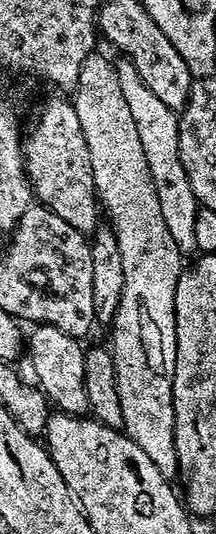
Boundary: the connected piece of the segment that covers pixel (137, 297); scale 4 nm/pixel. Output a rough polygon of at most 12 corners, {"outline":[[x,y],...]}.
{"outline":[[115,65],[73,104],[121,243],[110,330],[122,428],[179,471],[175,288],[185,268]]}

